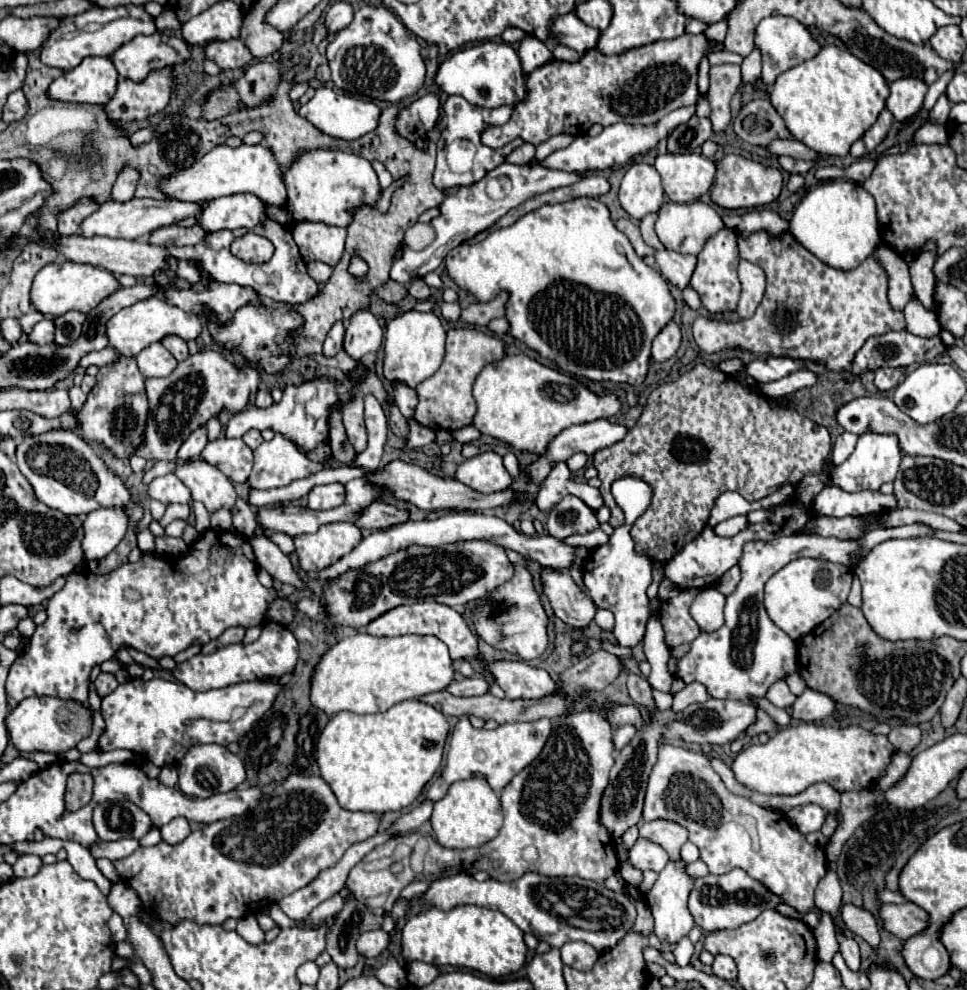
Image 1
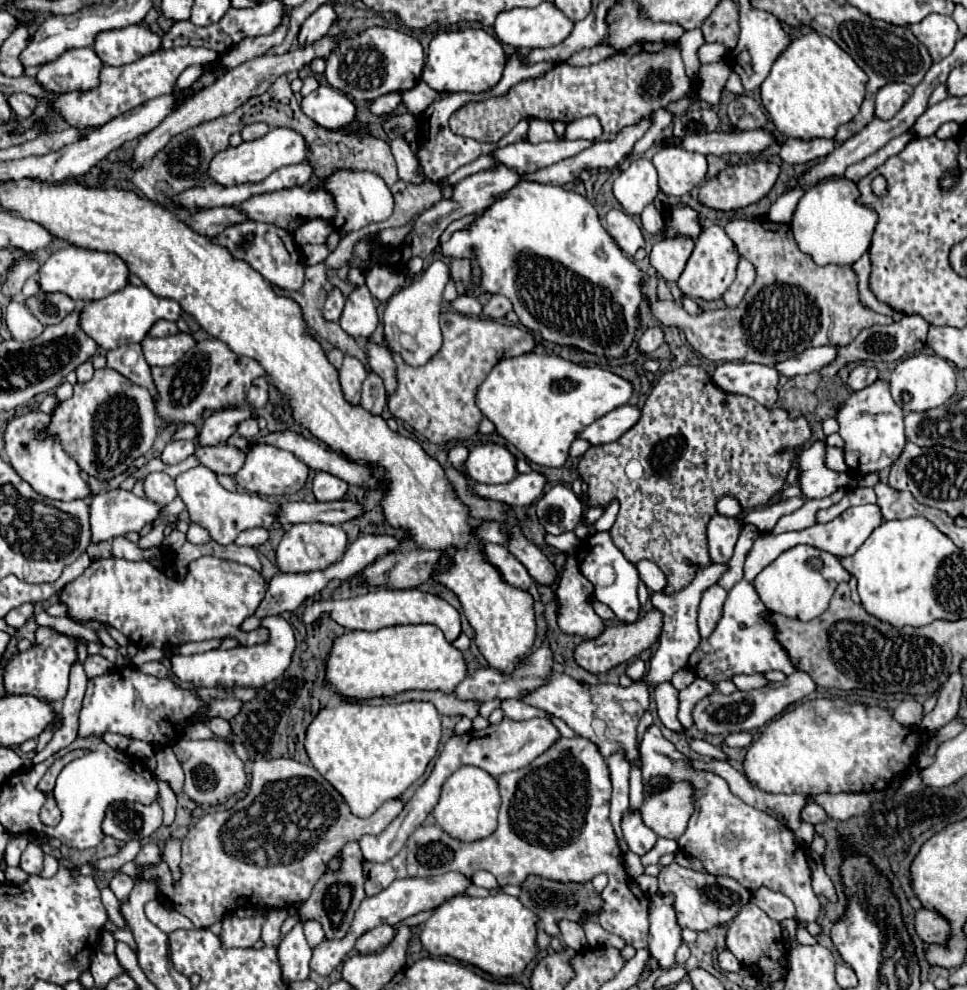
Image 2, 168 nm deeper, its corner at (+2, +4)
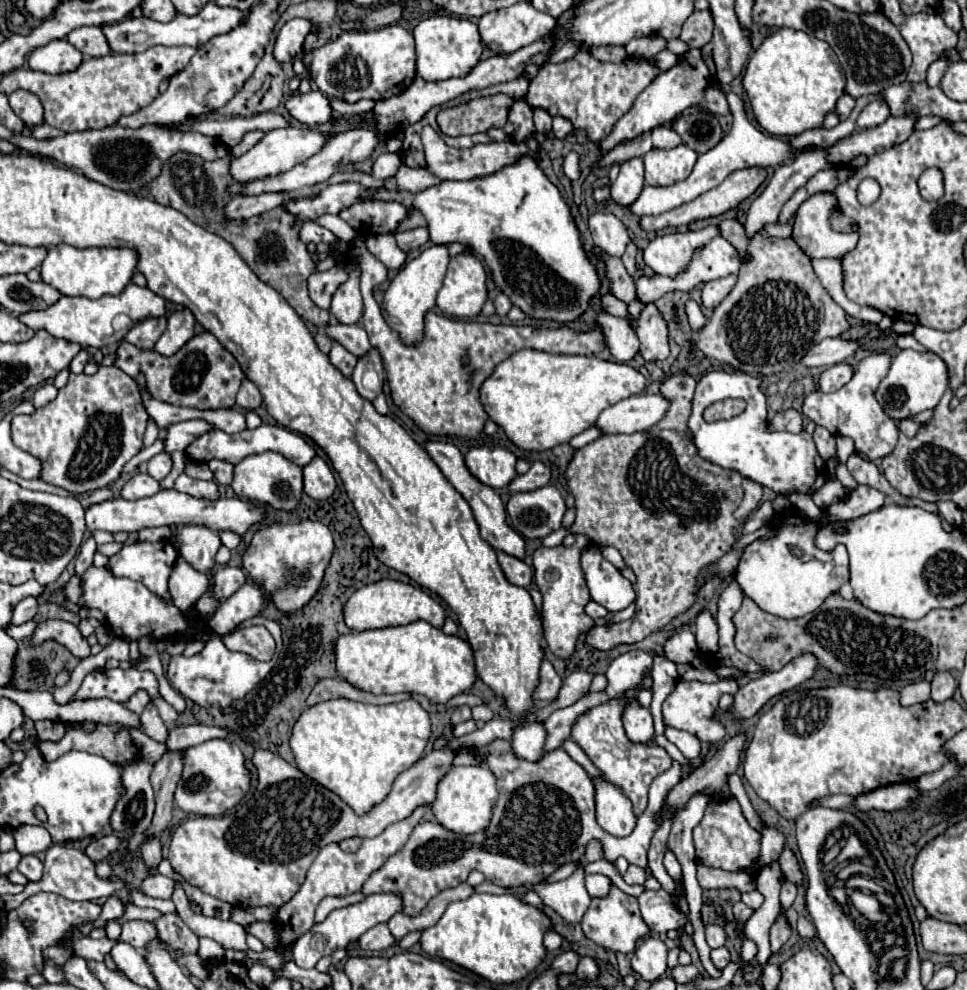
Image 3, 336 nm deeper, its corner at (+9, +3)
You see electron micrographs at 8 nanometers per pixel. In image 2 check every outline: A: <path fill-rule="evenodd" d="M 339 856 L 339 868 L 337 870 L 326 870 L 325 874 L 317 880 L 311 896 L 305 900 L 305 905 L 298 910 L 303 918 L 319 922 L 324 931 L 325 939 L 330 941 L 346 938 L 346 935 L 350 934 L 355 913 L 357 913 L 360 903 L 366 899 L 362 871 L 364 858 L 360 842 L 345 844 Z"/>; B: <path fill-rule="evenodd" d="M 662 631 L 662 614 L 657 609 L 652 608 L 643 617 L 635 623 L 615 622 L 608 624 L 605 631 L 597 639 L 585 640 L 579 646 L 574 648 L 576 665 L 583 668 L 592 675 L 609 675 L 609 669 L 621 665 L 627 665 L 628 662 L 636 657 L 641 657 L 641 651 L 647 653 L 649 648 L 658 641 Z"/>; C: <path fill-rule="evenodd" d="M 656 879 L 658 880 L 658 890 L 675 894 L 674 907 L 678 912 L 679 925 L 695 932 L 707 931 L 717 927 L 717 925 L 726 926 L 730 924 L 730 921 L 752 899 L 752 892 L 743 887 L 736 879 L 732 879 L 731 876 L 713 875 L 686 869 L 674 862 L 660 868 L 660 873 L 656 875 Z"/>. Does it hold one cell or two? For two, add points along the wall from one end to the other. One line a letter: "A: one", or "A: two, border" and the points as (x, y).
A: one
B: one
C: one

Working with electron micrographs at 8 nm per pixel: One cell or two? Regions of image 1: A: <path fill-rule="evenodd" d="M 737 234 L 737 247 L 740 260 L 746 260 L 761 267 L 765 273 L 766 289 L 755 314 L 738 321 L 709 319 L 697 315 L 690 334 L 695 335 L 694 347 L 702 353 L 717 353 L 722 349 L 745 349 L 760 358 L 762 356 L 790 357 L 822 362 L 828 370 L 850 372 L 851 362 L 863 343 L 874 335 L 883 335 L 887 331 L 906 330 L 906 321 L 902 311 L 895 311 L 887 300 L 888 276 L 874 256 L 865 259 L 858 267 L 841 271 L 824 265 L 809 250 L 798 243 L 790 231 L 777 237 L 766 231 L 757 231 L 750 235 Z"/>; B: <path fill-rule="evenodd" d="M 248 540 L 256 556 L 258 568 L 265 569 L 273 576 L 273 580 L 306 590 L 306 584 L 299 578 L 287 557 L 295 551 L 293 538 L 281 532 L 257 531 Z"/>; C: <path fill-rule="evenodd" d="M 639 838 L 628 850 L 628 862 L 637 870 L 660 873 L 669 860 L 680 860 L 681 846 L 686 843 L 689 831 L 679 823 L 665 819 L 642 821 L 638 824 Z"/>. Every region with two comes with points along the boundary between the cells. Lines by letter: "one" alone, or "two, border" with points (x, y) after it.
A: one
B: two, border (267, 533), (266, 535), (286, 555)
C: two, border (640, 837), (649, 838), (658, 843), (670, 859)

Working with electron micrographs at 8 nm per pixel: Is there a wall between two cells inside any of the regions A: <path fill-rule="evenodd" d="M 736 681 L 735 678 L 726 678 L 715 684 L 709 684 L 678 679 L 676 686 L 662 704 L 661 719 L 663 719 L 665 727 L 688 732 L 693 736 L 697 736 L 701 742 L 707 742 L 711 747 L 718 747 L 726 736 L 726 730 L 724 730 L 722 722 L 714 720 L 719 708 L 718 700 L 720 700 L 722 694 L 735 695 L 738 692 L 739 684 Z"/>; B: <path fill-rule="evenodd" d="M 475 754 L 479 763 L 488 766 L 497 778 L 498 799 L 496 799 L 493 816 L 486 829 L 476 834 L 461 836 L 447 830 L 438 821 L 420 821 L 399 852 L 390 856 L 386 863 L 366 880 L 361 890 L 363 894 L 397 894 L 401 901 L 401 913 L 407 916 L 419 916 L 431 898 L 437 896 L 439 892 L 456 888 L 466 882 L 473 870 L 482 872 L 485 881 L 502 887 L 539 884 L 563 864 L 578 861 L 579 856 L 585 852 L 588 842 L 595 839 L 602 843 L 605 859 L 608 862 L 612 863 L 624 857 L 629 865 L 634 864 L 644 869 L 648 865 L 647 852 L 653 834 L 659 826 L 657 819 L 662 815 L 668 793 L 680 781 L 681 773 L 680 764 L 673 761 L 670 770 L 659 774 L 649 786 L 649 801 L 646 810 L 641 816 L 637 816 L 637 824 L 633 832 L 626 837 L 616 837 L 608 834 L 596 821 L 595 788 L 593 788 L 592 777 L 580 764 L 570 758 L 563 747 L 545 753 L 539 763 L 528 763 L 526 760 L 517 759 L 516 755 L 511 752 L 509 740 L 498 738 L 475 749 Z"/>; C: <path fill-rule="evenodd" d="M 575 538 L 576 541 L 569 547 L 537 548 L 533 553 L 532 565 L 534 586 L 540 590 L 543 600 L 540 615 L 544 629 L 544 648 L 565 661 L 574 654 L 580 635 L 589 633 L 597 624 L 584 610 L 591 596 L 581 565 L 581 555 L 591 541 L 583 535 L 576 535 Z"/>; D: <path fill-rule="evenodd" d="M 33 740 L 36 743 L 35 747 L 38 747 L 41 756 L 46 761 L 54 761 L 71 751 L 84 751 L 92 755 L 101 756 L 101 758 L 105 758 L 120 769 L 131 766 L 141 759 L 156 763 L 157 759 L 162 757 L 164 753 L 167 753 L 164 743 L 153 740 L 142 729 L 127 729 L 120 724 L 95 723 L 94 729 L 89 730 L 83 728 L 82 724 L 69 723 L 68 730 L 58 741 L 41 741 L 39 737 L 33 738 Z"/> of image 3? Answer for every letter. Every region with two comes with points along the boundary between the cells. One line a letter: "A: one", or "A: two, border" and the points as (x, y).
A: one
B: one
C: one
D: two, border (129, 729), (129, 735), (139, 750), (141, 758)

